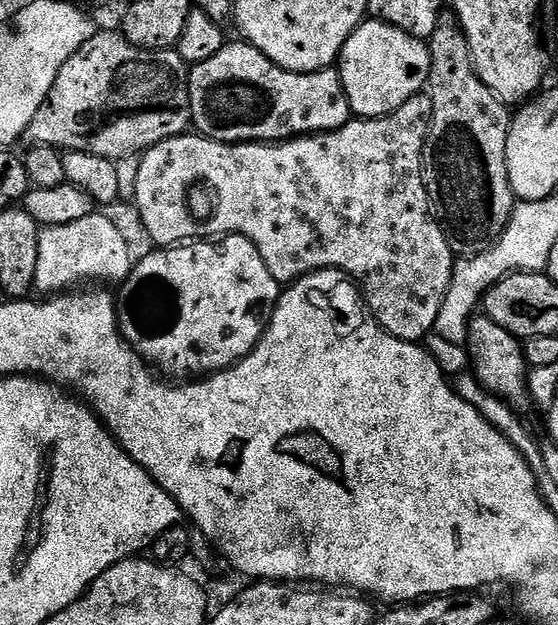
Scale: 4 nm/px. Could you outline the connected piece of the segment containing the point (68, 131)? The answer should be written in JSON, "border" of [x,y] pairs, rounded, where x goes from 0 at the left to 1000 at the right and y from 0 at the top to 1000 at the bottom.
{"border":[[[167,51],[161,64],[104,114],[104,126],[47,219],[57,232],[86,232],[102,242],[159,245],[213,259],[235,245],[256,246],[306,219],[339,211],[344,179],[337,174],[339,106],[315,82],[274,82],[240,75],[213,51]]]}

